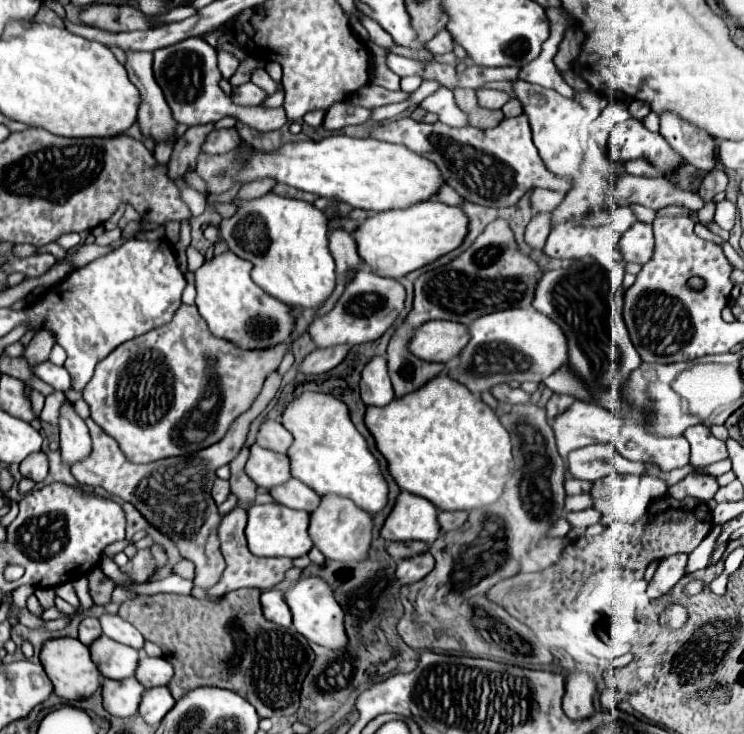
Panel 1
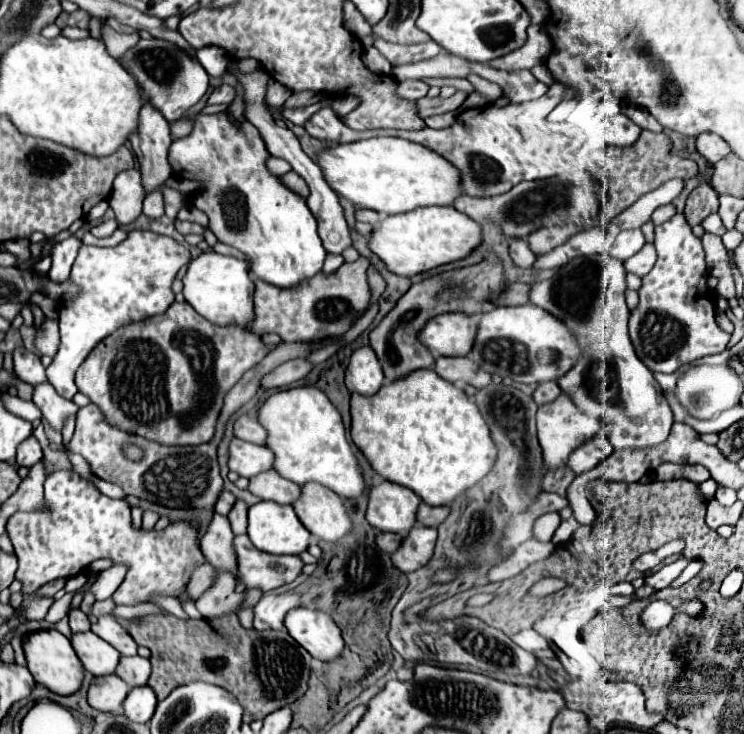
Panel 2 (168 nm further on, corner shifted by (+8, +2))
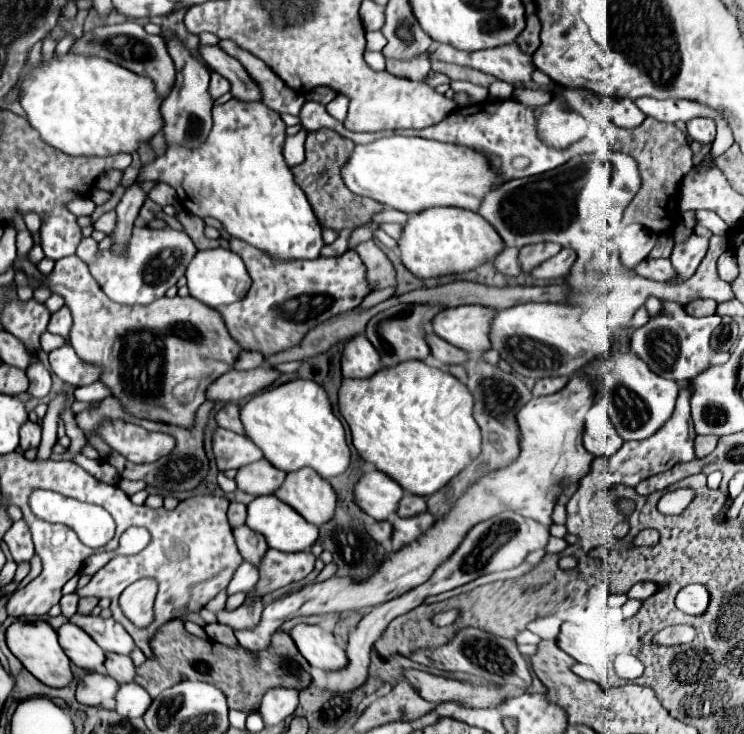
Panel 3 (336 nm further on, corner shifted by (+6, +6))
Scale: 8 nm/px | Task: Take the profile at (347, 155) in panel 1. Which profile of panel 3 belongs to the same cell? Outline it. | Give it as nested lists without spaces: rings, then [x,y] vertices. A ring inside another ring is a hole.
[[[386,137],[368,145],[356,145],[342,169],[346,187],[362,197],[376,199],[408,215],[430,207],[462,207],[478,211],[488,189],[502,185],[504,179],[492,173],[492,165],[474,149],[440,143],[420,137]]]

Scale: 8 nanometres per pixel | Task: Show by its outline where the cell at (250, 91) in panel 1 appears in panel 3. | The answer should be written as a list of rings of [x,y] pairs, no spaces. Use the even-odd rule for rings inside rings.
[[[212,73],[212,81],[210,81],[210,93],[212,93],[212,97],[218,99],[218,97],[222,97],[228,91],[230,91],[230,81],[224,79],[218,73]]]

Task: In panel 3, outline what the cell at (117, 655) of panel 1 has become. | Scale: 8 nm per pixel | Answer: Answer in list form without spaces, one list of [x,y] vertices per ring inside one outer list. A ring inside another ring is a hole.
[[[66,623],[58,629],[58,639],[64,653],[70,661],[86,671],[102,671],[104,667],[104,651],[102,647],[80,627],[74,623]]]

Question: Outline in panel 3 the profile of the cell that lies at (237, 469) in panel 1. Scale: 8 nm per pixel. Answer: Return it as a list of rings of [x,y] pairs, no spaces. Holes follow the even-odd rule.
[[[242,525],[242,527],[234,529],[234,539],[236,539],[236,545],[238,545],[244,561],[252,563],[254,567],[260,567],[260,561],[262,561],[264,553],[268,551],[264,537],[260,533],[254,533],[246,525]]]

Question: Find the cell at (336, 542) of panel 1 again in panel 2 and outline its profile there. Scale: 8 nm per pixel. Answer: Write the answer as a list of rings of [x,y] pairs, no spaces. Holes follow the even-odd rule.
[[[308,483],[302,487],[302,495],[298,501],[294,501],[294,511],[298,515],[298,519],[302,521],[302,525],[320,541],[328,541],[328,543],[336,543],[340,541],[344,535],[348,535],[352,531],[352,519],[346,513],[344,501],[342,497],[338,497],[334,491],[318,485],[318,483]]]

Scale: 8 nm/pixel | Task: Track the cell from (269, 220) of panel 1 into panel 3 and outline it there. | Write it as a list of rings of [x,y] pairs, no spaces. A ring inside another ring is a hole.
[[[230,99],[224,105],[216,105],[212,109],[212,131],[206,143],[200,149],[188,151],[184,147],[168,147],[168,151],[140,169],[138,181],[162,181],[176,189],[180,203],[184,209],[198,217],[216,217],[222,221],[224,229],[276,259],[316,259],[320,257],[320,249],[324,247],[322,229],[316,221],[316,215],[304,195],[304,191],[296,185],[294,175],[288,163],[282,157],[284,141],[286,141],[286,125],[282,117],[268,109],[262,101],[246,103],[238,99]]]

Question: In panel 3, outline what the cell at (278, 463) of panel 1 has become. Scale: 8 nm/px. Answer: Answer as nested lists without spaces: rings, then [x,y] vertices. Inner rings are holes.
[[[220,427],[212,433],[212,449],[220,471],[240,469],[242,465],[262,459],[262,451],[248,437]]]

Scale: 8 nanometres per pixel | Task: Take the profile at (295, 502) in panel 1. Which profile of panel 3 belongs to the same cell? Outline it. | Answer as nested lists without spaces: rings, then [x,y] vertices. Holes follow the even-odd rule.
[[[260,459],[252,465],[244,465],[236,473],[236,485],[240,491],[250,495],[272,495],[284,481],[286,473],[270,465],[270,461]]]

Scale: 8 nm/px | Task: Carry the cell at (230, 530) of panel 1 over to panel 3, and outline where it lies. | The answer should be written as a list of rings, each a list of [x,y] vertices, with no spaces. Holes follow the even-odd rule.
[[[268,549],[260,565],[260,581],[256,585],[256,591],[260,595],[272,593],[280,587],[304,579],[312,569],[314,569],[314,555],[310,551],[282,553],[276,549]]]

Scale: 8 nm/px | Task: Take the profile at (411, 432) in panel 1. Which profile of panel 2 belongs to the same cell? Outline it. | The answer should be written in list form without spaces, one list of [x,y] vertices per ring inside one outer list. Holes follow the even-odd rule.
[[[420,369],[390,385],[382,385],[382,389],[372,397],[354,393],[350,405],[352,441],[368,457],[372,469],[392,483],[410,487],[432,507],[450,505],[458,495],[466,493],[482,477],[486,477],[494,465],[496,445],[478,405],[462,389],[456,389],[450,381],[438,377],[434,369]]]

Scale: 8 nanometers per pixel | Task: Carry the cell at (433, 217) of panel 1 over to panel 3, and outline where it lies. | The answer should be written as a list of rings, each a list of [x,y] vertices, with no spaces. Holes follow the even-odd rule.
[[[434,207],[412,215],[404,225],[402,239],[398,241],[402,263],[420,279],[472,271],[492,261],[502,249],[504,241],[498,237],[496,229],[484,221],[484,217],[458,207]]]

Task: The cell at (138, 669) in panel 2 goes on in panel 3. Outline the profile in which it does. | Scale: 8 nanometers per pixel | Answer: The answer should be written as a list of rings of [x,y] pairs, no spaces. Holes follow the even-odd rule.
[[[106,653],[104,667],[110,677],[114,677],[120,685],[130,683],[136,675],[136,667],[132,665],[132,659],[128,655],[116,655],[116,653]]]

